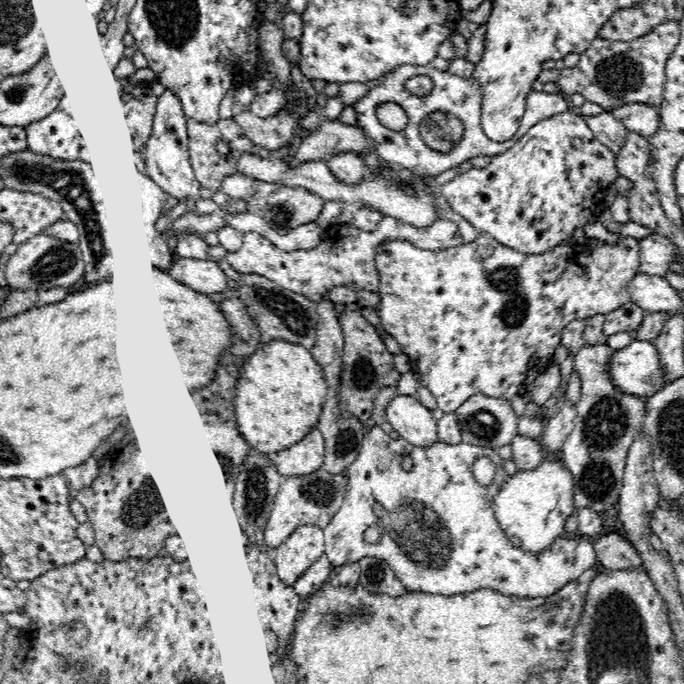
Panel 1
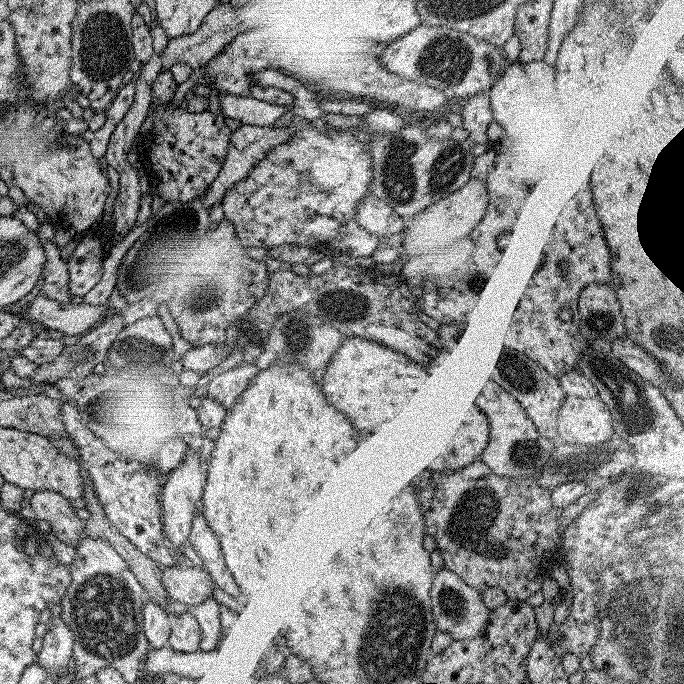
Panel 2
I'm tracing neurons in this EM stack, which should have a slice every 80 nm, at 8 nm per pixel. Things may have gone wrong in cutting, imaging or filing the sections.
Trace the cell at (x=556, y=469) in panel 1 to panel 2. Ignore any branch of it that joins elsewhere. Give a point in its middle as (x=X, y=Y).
(x=512, y=100)

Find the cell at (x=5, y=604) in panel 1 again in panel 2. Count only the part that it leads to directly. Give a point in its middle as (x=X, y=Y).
(x=544, y=667)

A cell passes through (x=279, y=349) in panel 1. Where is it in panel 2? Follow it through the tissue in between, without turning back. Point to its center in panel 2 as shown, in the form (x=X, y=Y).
(x=384, y=391)

